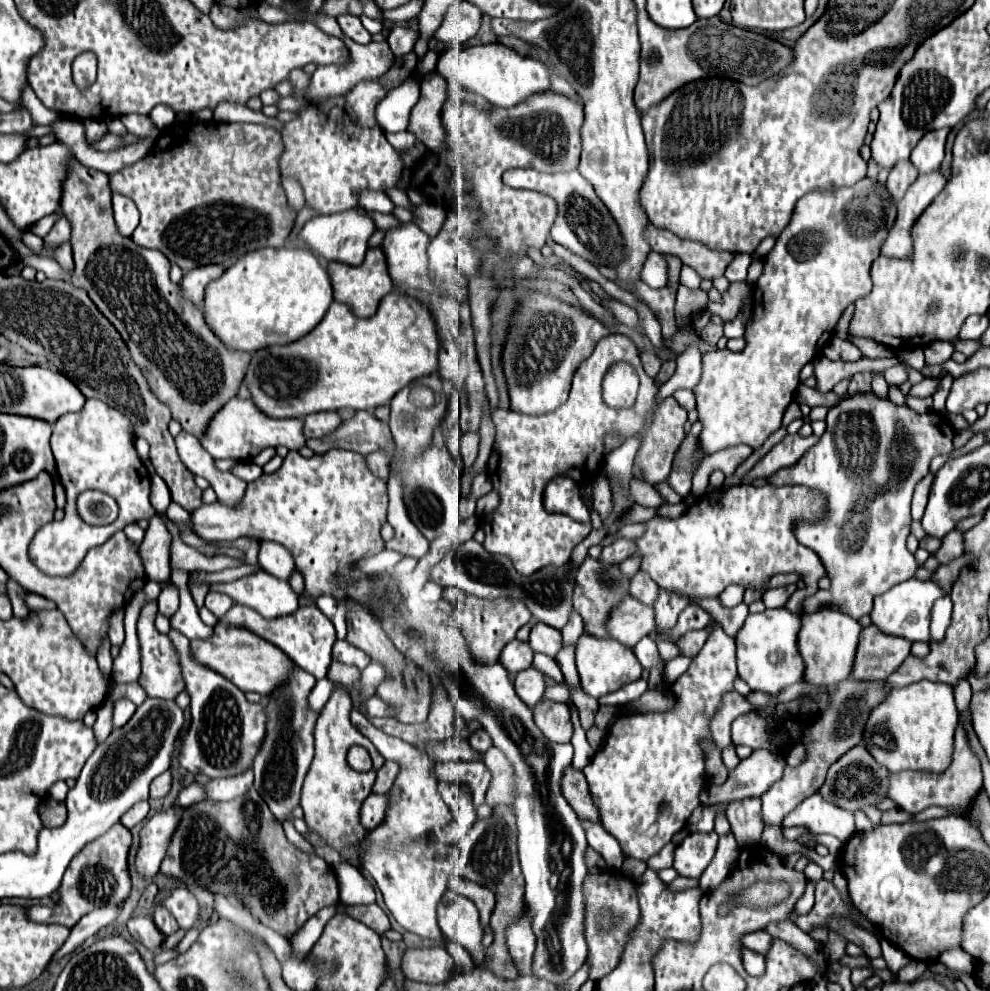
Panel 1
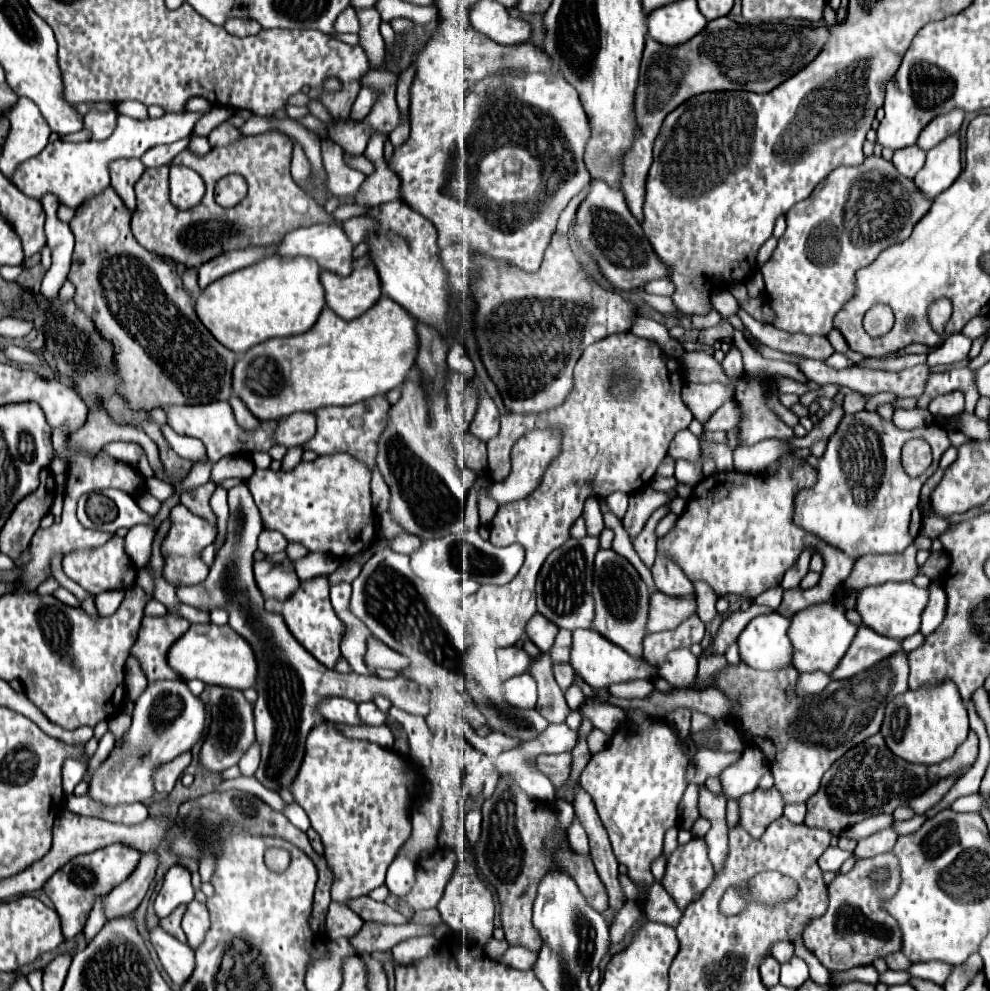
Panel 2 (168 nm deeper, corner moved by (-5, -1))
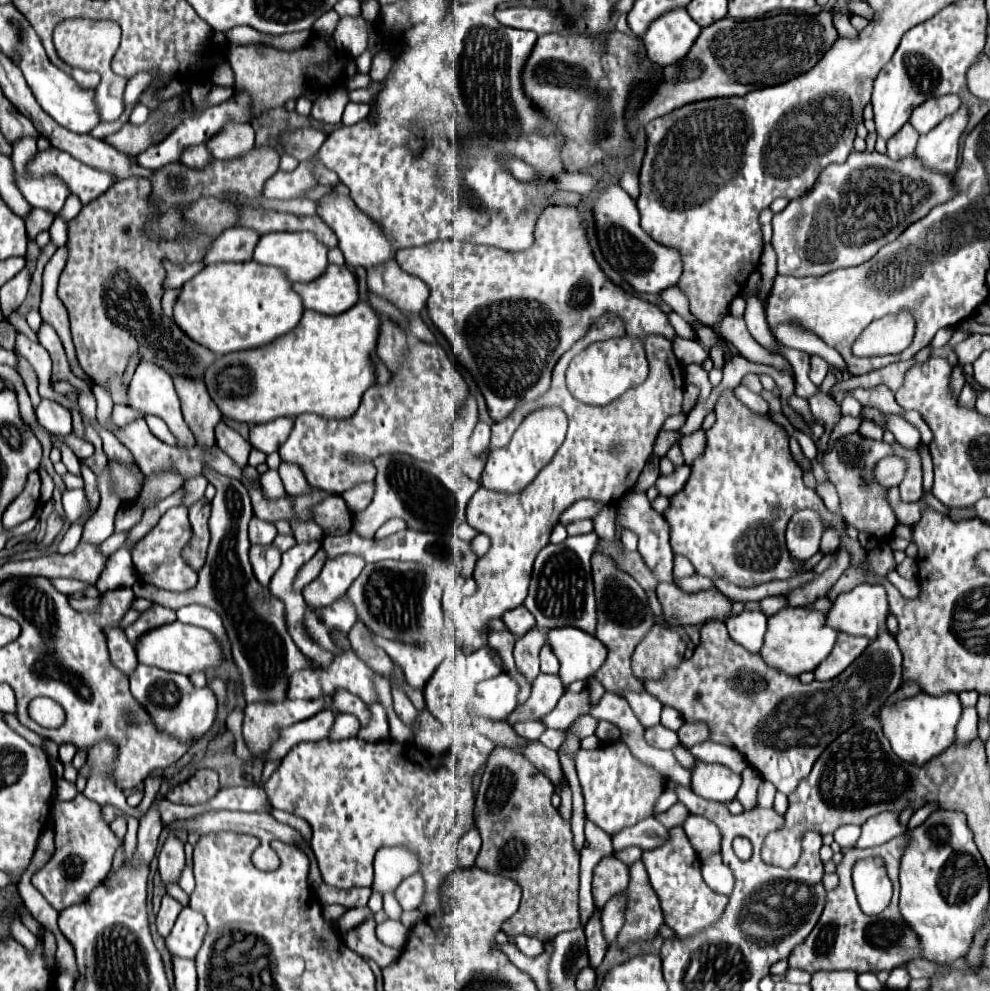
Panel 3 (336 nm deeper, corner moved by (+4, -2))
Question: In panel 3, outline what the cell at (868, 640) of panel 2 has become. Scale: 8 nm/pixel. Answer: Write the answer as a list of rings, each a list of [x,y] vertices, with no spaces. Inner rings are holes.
[[[841,632],[829,658],[825,662],[821,662],[821,666],[817,666],[815,678],[817,680],[831,680],[831,678],[839,676],[855,658],[861,656],[861,652],[869,646],[869,642],[871,642],[869,638],[851,636],[851,634]]]

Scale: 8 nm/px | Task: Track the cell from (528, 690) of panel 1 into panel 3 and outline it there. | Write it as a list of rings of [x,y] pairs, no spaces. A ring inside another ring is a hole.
[[[499,674],[491,680],[479,682],[471,710],[489,720],[507,720],[517,708],[517,694],[519,684],[509,674]]]

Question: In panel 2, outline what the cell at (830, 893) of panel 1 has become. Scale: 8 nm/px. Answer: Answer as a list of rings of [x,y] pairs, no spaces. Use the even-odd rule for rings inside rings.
[[[882,853],[882,855],[878,855],[878,857],[872,857],[872,859],[858,859],[858,861],[856,861],[856,865],[852,867],[852,871],[850,871],[850,873],[846,873],[846,875],[842,875],[842,873],[838,873],[838,875],[836,875],[836,879],[834,879],[834,881],[832,881],[830,885],[828,885],[828,893],[830,893],[830,905],[828,905],[828,911],[824,913],[824,917],[818,917],[818,919],[814,919],[814,921],[812,921],[810,925],[808,925],[808,929],[804,931],[804,945],[806,945],[806,949],[808,949],[808,951],[810,951],[812,955],[816,955],[816,957],[818,957],[818,961],[820,961],[820,963],[822,963],[822,965],[824,965],[824,967],[826,967],[826,969],[830,971],[830,973],[838,973],[838,971],[848,971],[848,969],[852,969],[852,967],[860,967],[860,965],[872,965],[872,961],[876,961],[876,959],[884,959],[886,955],[892,955],[892,953],[898,953],[898,951],[902,949],[902,933],[900,933],[900,927],[898,927],[898,923],[896,923],[896,919],[894,919],[894,917],[892,917],[892,915],[890,915],[890,913],[888,913],[888,911],[886,911],[884,907],[882,907],[882,903],[886,901],[886,897],[890,899],[890,897],[894,897],[894,895],[896,895],[896,891],[898,891],[898,887],[900,887],[900,865],[898,865],[898,859],[894,857],[894,853]],[[878,867],[888,867],[888,869],[890,869],[890,881],[888,881],[886,885],[882,885],[884,889],[882,889],[880,885],[874,885],[874,883],[870,881],[870,877],[868,877],[868,875],[870,875],[870,873],[872,873],[874,869],[878,869]]]

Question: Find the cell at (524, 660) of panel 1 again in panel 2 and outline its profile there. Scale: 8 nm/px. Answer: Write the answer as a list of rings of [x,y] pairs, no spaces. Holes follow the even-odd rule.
[[[506,647],[506,649],[498,649],[498,669],[500,669],[500,677],[502,679],[510,679],[518,673],[526,673],[528,665],[530,665],[530,655],[522,649],[522,647]]]

